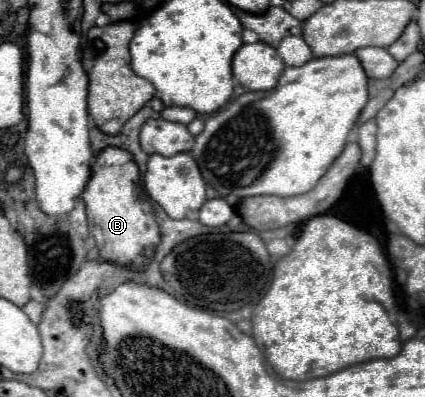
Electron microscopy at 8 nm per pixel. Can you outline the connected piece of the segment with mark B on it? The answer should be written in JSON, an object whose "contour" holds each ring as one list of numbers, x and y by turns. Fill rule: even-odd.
{"contour":[[102,149,102,153,96,155,96,161,92,165,90,181,88,181,86,189,82,191,90,235,94,237,102,259,114,261,116,265,144,267,152,259,154,247,160,241,160,231,158,231,158,225,156,225,156,219,154,219,154,209,142,207,138,183,140,183,140,169,138,169,134,157,130,157,130,153,126,153,126,149]]}

